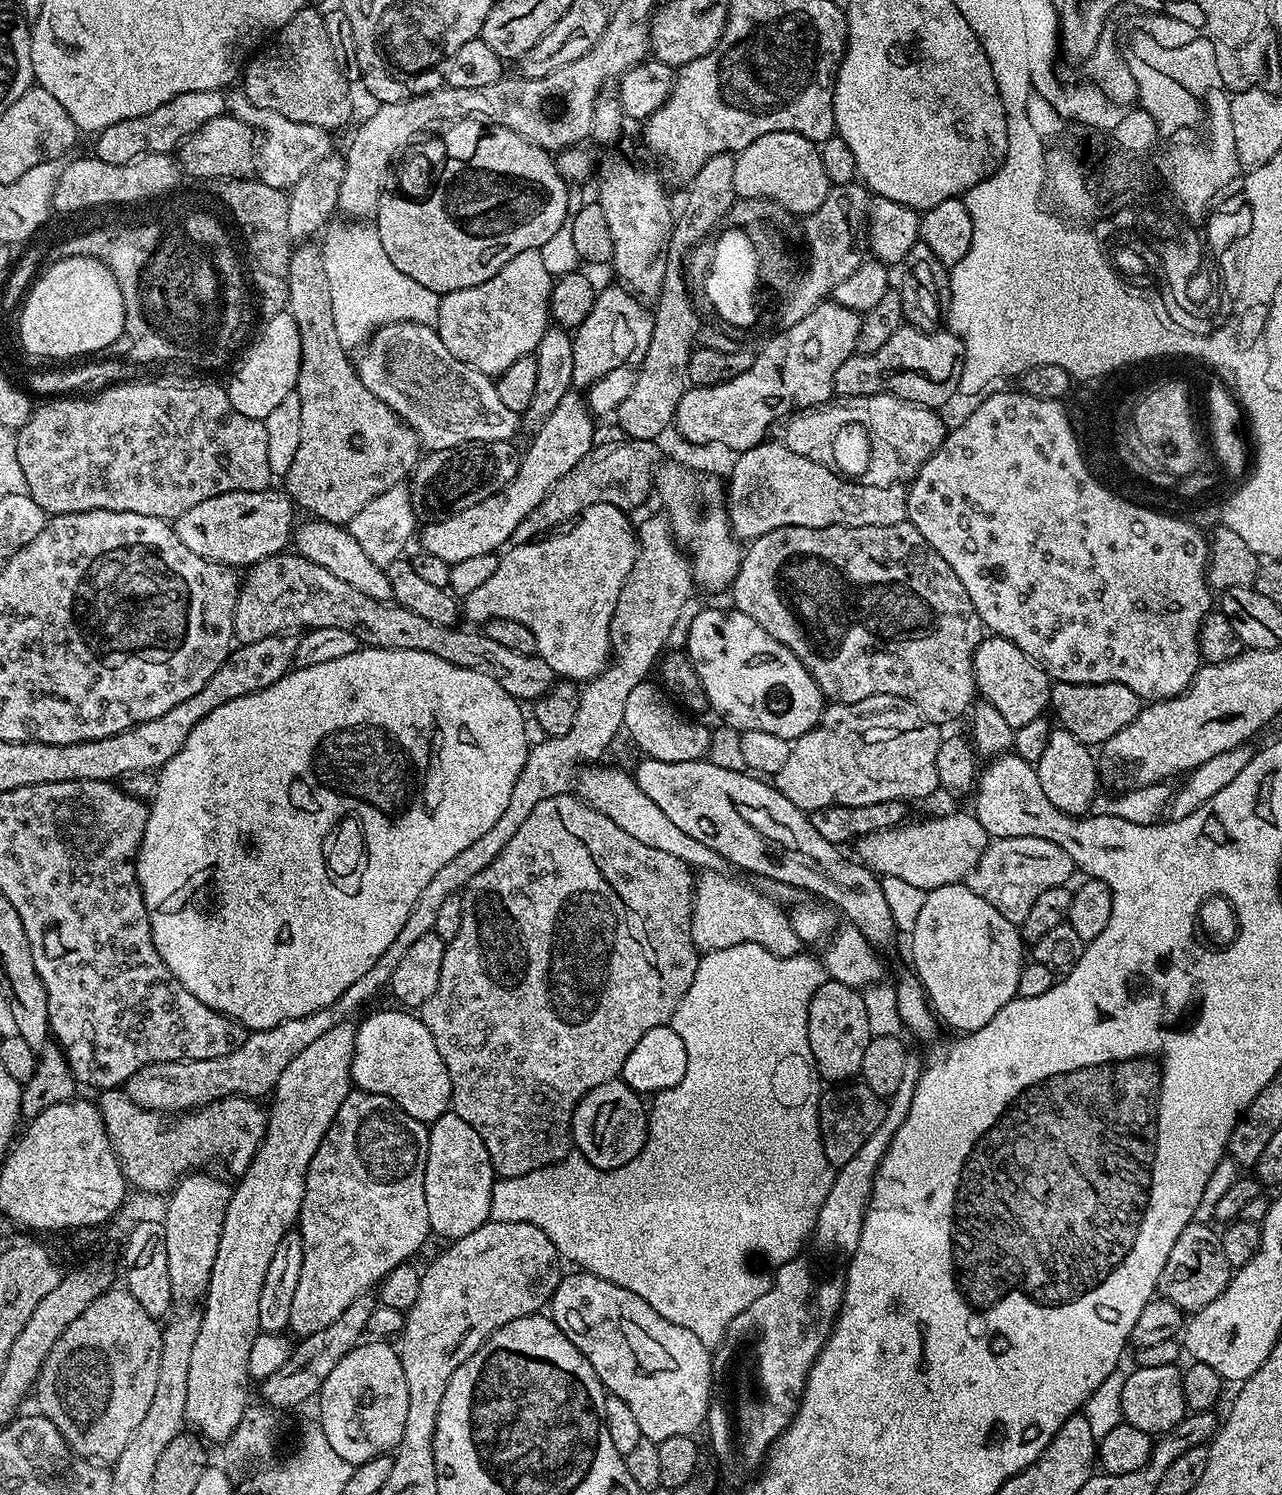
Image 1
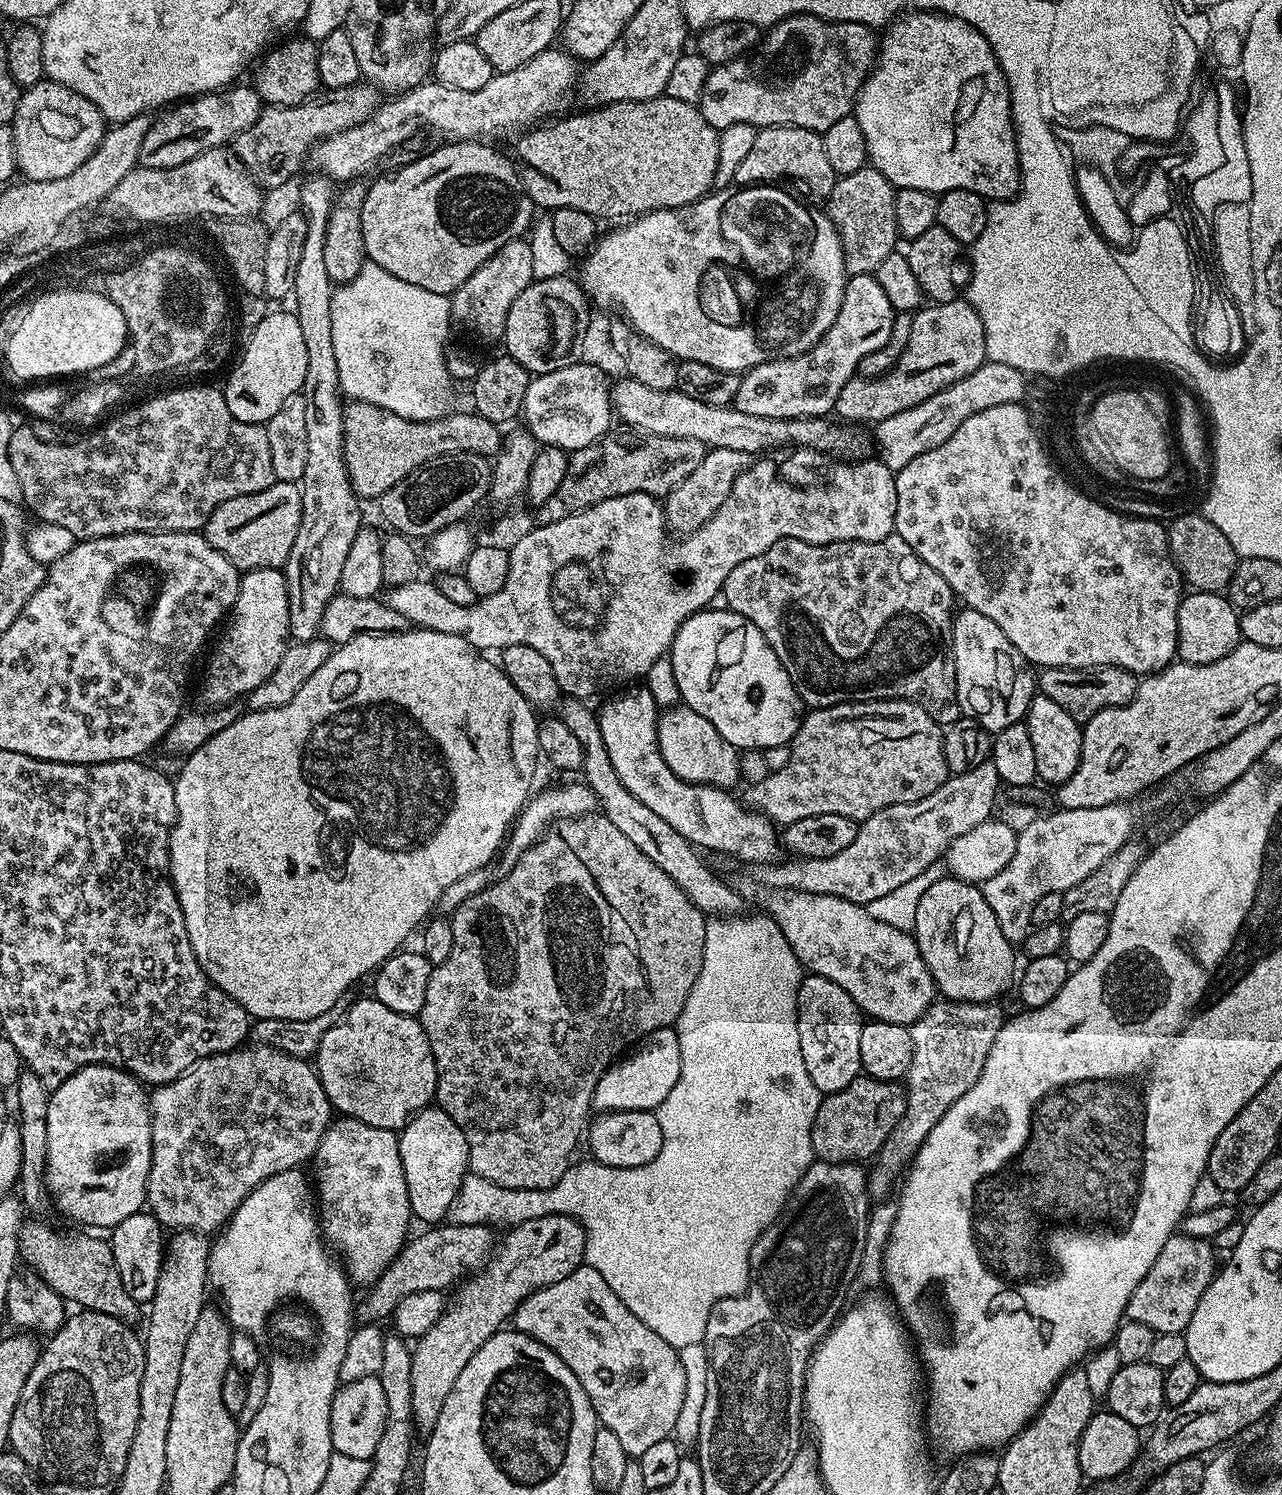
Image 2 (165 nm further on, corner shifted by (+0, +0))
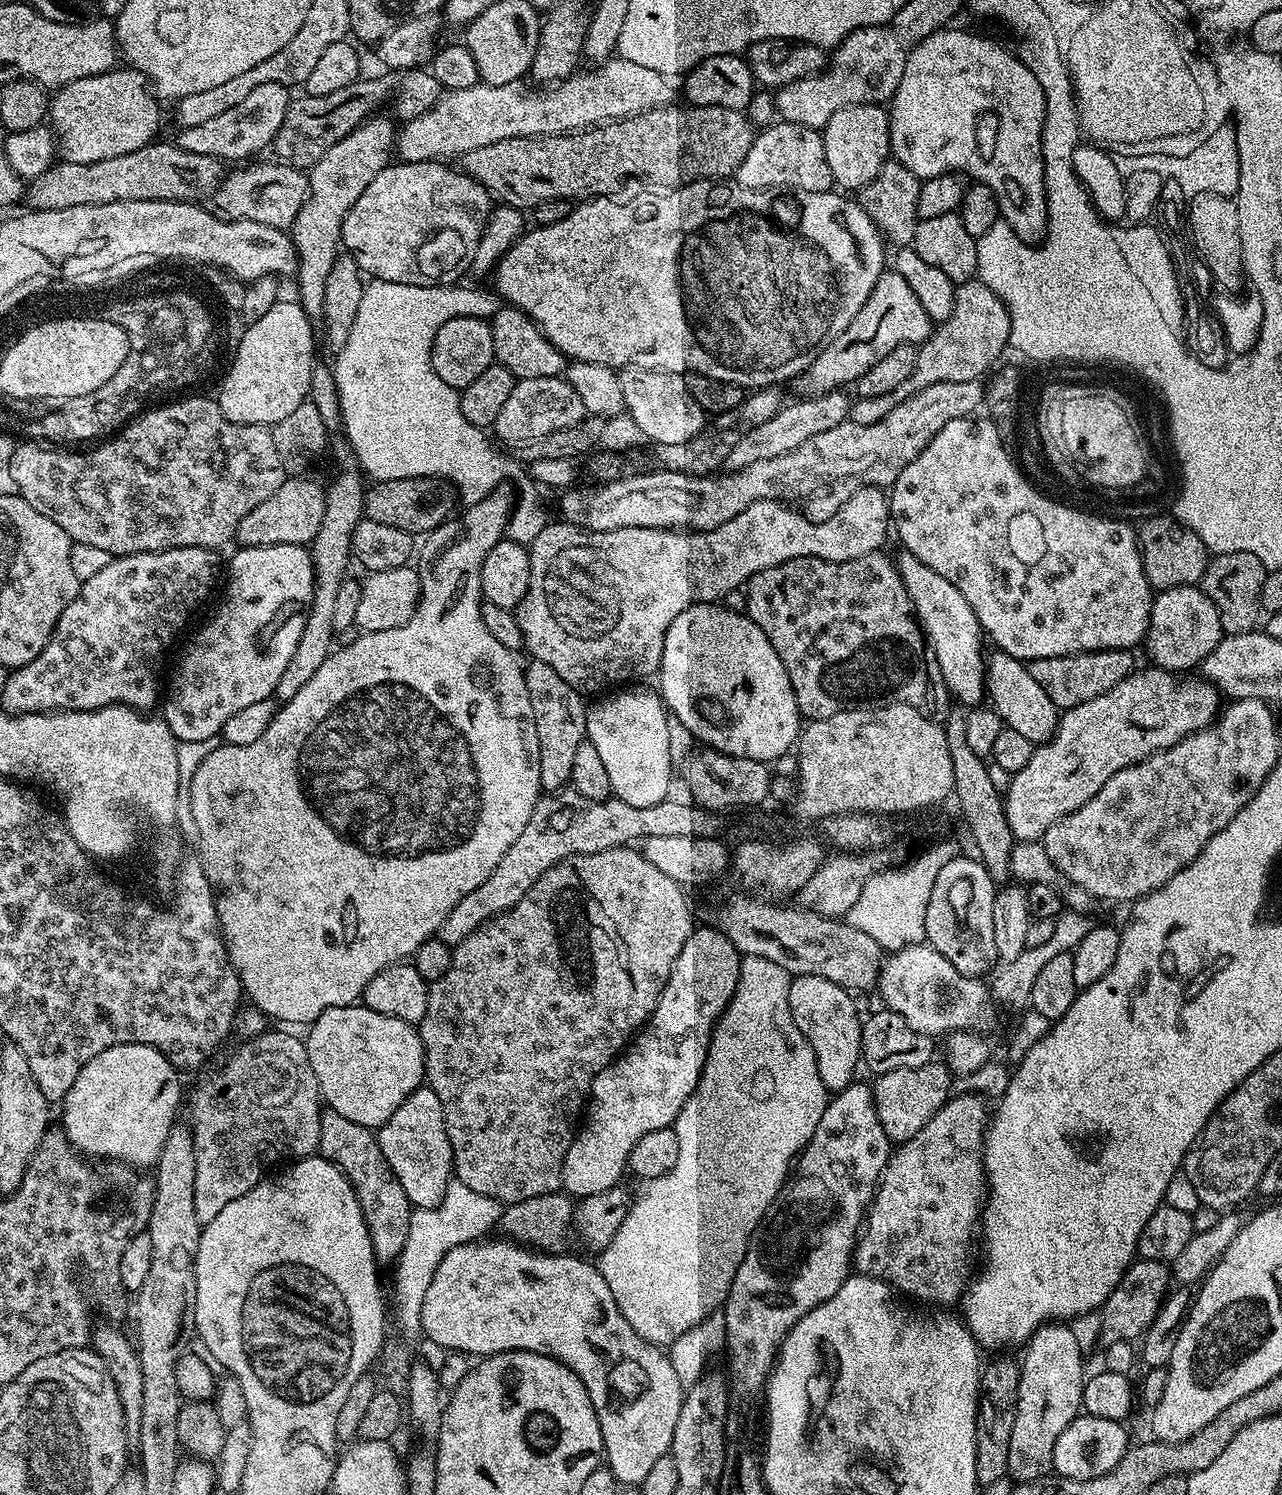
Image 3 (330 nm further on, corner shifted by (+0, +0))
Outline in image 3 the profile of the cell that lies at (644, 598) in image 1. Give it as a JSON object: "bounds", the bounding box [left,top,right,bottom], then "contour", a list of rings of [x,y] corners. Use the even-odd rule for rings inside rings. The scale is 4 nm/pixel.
{"bounds":[727,390,850,470],"contour":[[[837,390],[826,392],[823,396],[796,398],[796,401],[785,403],[784,407],[770,418],[770,422],[753,423],[752,429],[745,436],[735,437],[732,449],[728,455],[727,467],[735,470],[745,468],[754,462],[763,462],[765,458],[778,458],[778,454],[790,454],[802,442],[814,438],[814,434],[823,434],[825,430],[834,430],[834,426],[848,420],[850,396],[847,391]]]}

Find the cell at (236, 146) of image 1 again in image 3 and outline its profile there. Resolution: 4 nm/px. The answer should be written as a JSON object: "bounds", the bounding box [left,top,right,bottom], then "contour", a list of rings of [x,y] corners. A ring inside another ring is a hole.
{"bounds":[271,67,442,170],"contour":[[[427,67],[410,68],[407,70],[388,70],[377,80],[361,78],[343,90],[330,94],[309,96],[300,94],[293,99],[286,110],[286,118],[282,118],[282,126],[278,126],[278,134],[272,139],[271,151],[276,151],[275,159],[285,164],[291,164],[301,170],[311,169],[312,165],[334,146],[334,142],[342,142],[350,130],[358,127],[363,120],[377,111],[379,104],[384,104],[393,96],[396,99],[395,115],[401,116],[401,121],[407,122],[418,118],[418,114],[426,114],[439,102],[442,89],[438,78],[434,78]]]}

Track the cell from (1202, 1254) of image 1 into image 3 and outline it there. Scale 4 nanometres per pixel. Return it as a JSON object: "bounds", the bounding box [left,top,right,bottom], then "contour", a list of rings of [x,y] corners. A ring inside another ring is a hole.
{"bounds":[1101,1258,1170,1345],"contour":[[[1143,1258],[1133,1262],[1124,1272],[1124,1277],[1118,1282],[1108,1301],[1104,1303],[1101,1341],[1105,1345],[1119,1340],[1139,1341],[1154,1322],[1160,1307],[1169,1295],[1168,1284],[1170,1285],[1170,1268],[1167,1263]]]}

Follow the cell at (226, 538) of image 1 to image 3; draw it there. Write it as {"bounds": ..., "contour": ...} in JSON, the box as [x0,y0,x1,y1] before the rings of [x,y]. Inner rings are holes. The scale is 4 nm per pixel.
{"bounds":[235,478,326,548],"contour":[[[308,478],[284,479],[273,496],[266,498],[266,502],[259,506],[254,506],[254,510],[250,510],[250,514],[246,514],[242,522],[238,522],[235,543],[245,548],[271,544],[311,545],[326,511],[325,489],[319,488],[312,480],[304,479]]]}

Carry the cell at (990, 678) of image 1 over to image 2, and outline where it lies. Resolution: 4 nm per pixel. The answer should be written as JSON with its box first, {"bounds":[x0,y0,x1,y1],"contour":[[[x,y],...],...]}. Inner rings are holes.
{"bounds":[952,607,1038,734],"contour":[[[961,607],[952,617],[952,657],[956,671],[956,697],[965,717],[975,720],[990,734],[1006,730],[1006,726],[1014,726],[1027,717],[1028,706],[1038,692],[1038,680],[1033,665],[1018,651],[1014,642],[1006,638],[998,622],[990,622],[990,618],[986,618],[986,614],[978,614],[978,610]]]}

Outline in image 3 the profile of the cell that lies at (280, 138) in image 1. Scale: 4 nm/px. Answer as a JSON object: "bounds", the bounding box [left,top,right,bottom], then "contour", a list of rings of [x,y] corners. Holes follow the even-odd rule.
{"bounds":[394,58,678,162],"contour":[[[609,58],[601,60],[589,72],[576,70],[571,76],[567,76],[564,80],[557,80],[547,86],[531,86],[527,88],[527,83],[517,82],[515,84],[507,84],[506,86],[490,86],[489,84],[478,83],[470,86],[470,90],[454,90],[453,92],[445,91],[438,103],[433,108],[426,110],[426,114],[418,114],[418,118],[407,121],[403,125],[402,131],[399,133],[398,139],[395,141],[394,148],[398,153],[399,159],[404,162],[422,162],[423,160],[447,161],[447,156],[459,158],[470,154],[470,150],[478,150],[481,146],[490,146],[490,142],[502,142],[502,138],[514,138],[515,136],[563,136],[570,132],[579,132],[585,128],[595,128],[598,124],[607,124],[613,120],[624,120],[628,116],[637,116],[643,112],[649,112],[655,108],[667,108],[675,105],[678,100],[678,88],[676,88],[671,79],[662,74],[658,74],[658,70],[649,70],[647,66],[638,66],[638,62],[630,62],[629,60],[621,60],[619,58]]]}

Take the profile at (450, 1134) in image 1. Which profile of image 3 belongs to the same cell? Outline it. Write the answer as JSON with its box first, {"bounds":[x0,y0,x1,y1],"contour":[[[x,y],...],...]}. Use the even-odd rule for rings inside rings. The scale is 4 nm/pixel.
{"bounds":[378,1086,453,1209],"contour":[[[421,1086],[390,1114],[390,1118],[378,1129],[378,1139],[382,1146],[382,1154],[386,1154],[386,1162],[390,1162],[390,1170],[394,1170],[394,1178],[402,1182],[402,1190],[406,1190],[406,1198],[410,1198],[413,1209],[436,1208],[438,1202],[446,1194],[446,1186],[453,1179],[452,1147],[450,1138],[446,1138],[446,1122],[442,1114],[442,1102],[438,1102],[438,1094],[427,1086]]]}

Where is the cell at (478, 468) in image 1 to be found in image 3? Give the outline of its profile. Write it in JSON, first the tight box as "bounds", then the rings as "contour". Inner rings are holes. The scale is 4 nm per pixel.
{"bounds":[363,476,453,534],"contour":[[[434,476],[382,480],[365,491],[363,515],[374,522],[383,522],[385,526],[398,526],[398,530],[427,534],[453,515],[452,500],[452,485]]]}

